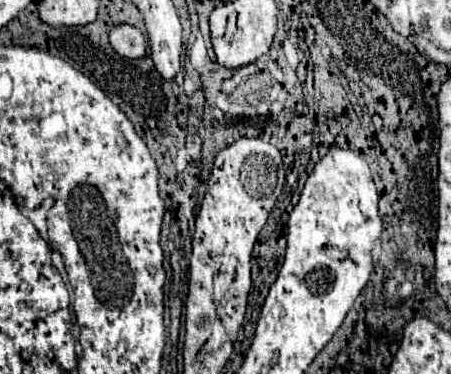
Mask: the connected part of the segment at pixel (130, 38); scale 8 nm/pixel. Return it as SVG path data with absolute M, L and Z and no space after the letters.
M126 23L112 27L108 39L110 39L110 45L114 47L114 51L122 57L140 59L148 51L148 41L144 39L142 31L132 25L126 25Z

